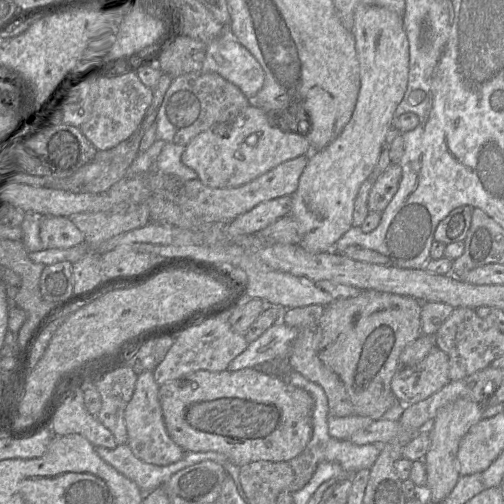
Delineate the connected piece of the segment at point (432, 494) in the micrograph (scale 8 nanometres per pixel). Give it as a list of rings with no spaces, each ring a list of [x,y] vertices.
[[[458,399],[439,410],[428,425],[430,447],[424,458],[427,473],[425,499],[442,502],[453,490],[460,477],[458,471],[458,446],[468,430],[483,419],[483,405],[466,399]]]

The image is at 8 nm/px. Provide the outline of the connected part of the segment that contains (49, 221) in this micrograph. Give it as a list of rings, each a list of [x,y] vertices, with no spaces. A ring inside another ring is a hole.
[[[43,217],[39,234],[46,249],[68,249],[84,243],[84,234],[68,217]]]

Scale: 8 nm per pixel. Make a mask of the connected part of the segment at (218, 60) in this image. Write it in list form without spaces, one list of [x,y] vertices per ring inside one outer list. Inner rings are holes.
[[[230,25],[220,36],[207,44],[201,72],[219,74],[225,80],[237,86],[250,101],[260,91],[265,79],[261,65],[234,37],[230,31]]]

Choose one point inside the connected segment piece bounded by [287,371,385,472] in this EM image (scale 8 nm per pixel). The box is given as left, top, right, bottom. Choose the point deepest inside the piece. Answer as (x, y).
(352, 457)

